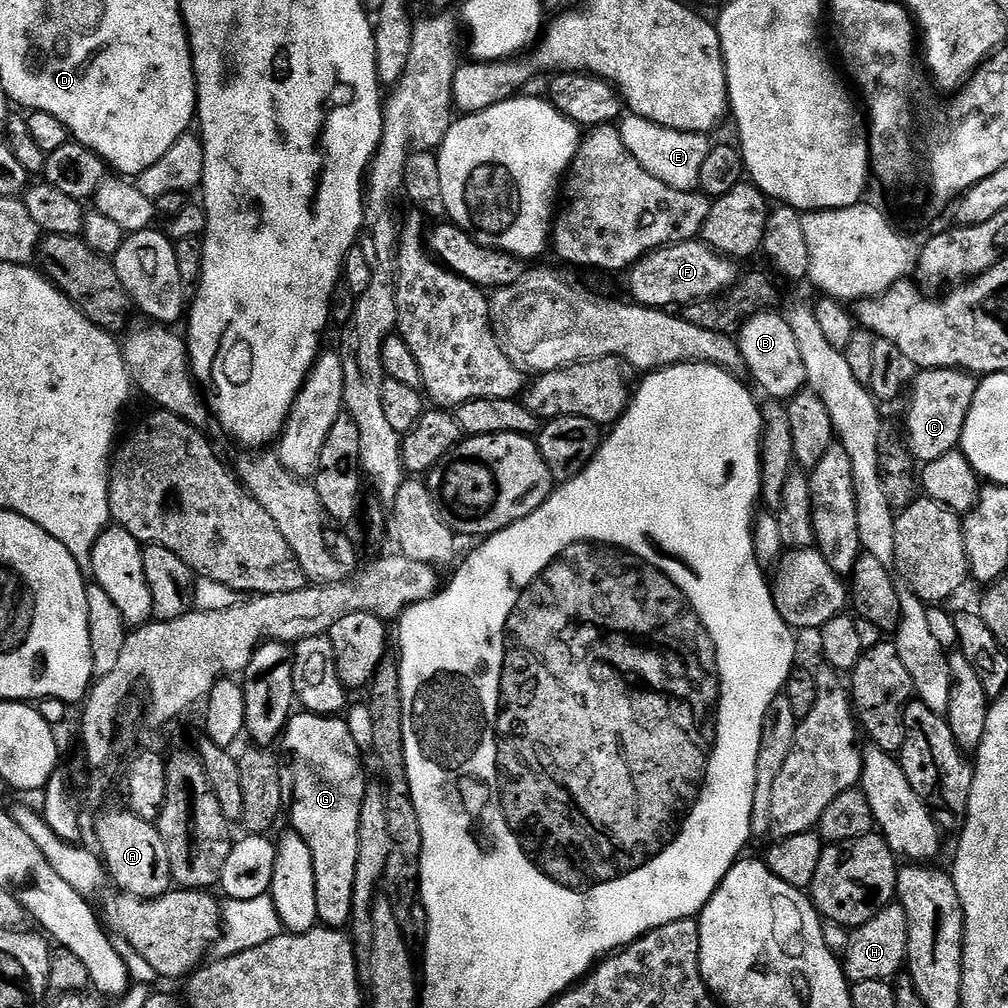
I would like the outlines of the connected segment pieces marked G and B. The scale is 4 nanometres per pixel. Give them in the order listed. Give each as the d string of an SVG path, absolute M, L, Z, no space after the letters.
M297 711L288 717L288 725L282 733L285 760L280 769L280 785L286 805L286 816L292 819L291 831L304 839L312 855L312 869L316 879L316 897L321 914L328 912L351 913L354 870L358 856L358 830L360 810L364 801L364 772L360 769L360 748L348 729L348 724L339 715L316 716L312 712Z
M765 310L752 316L740 327L738 343L747 375L752 375L757 386L768 392L764 394L784 402L807 385L808 371L802 366L802 353L798 351L798 342L794 342L794 332L790 330L787 319L778 313Z

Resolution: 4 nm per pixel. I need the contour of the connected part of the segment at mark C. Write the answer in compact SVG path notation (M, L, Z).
M926 368L915 375L910 380L908 413L904 416L904 424L908 427L906 447L913 461L926 465L934 462L934 458L942 458L942 454L957 451L978 380L973 373L959 368Z

